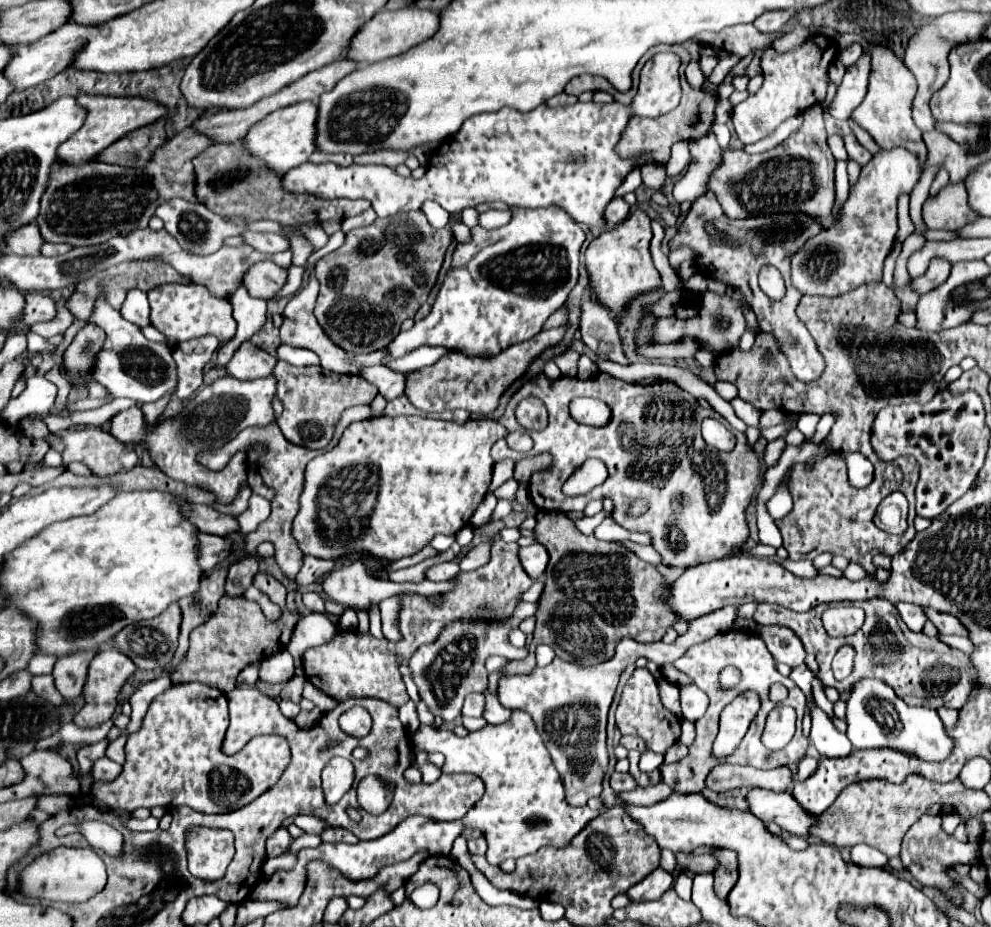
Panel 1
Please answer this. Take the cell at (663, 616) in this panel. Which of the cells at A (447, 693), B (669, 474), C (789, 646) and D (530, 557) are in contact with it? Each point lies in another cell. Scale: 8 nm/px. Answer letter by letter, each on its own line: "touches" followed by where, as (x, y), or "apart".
A: touches (487, 681)
B: touches (552, 510)
C: apart
D: touches (548, 556)

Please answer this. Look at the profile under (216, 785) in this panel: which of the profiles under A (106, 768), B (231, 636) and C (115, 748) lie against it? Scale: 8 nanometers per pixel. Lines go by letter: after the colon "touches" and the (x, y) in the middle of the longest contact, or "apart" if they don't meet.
A: touches (113, 778)
B: touches (202, 684)
C: touches (123, 749)

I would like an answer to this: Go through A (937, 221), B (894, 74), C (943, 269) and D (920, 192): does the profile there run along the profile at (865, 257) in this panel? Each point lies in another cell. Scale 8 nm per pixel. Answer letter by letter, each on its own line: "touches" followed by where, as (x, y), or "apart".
A: apart
B: touches (906, 150)
C: apart
D: touches (916, 183)

